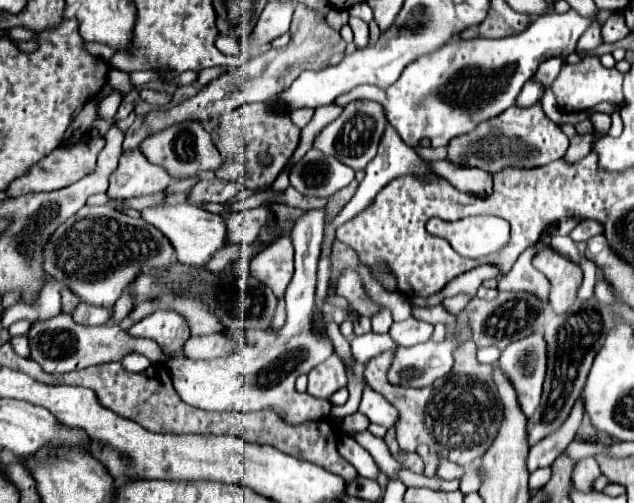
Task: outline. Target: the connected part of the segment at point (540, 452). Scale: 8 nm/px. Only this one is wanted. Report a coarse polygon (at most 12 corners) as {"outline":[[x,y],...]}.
{"outline":[[582,405],[558,431],[530,447],[528,471],[550,467],[574,439]]}

